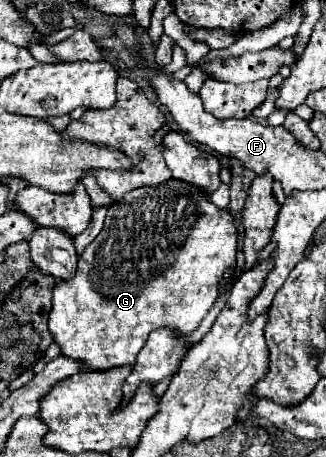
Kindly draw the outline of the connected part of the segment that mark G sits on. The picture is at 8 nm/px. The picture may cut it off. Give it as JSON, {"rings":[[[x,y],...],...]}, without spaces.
{"rings":[[[170,178],[164,184],[138,188],[138,190],[132,190],[132,192],[124,194],[122,200],[108,206],[104,228],[98,234],[98,238],[94,238],[94,242],[90,242],[90,246],[86,246],[86,250],[80,254],[74,278],[70,278],[66,282],[56,282],[56,286],[54,286],[54,300],[52,300],[48,326],[50,326],[50,332],[52,332],[54,340],[60,344],[62,354],[80,360],[86,366],[86,370],[106,370],[106,368],[114,368],[114,366],[122,366],[122,364],[134,366],[136,356],[142,350],[142,346],[146,344],[146,338],[152,330],[156,330],[160,326],[170,326],[180,334],[194,332],[198,328],[198,324],[202,322],[202,318],[206,316],[208,308],[218,298],[218,290],[220,290],[220,284],[222,284],[224,270],[230,264],[234,264],[234,260],[236,260],[236,240],[238,240],[238,232],[236,232],[236,222],[234,222],[230,210],[214,206],[208,200],[208,194],[204,190],[198,190],[194,184],[186,184],[182,180]]]}

